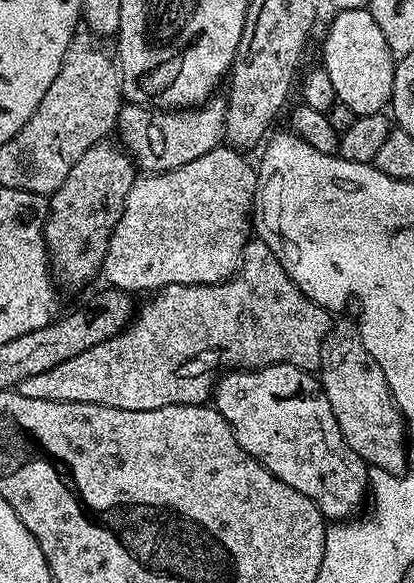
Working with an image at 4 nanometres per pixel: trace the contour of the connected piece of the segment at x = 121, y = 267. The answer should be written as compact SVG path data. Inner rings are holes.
M227 145L215 146L206 156L198 156L198 160L190 160L190 164L182 164L182 168L167 170L165 174L148 174L147 176L137 177L136 183L130 188L126 196L126 204L118 224L108 241L104 265L102 267L102 278L105 278L109 287L137 292L136 290L148 290L155 292L162 286L170 284L214 284L215 282L227 282L233 274L240 268L240 257L244 251L244 245L250 240L248 233L254 230L254 203L258 198L258 170L255 165L247 162L245 155L241 151Z

